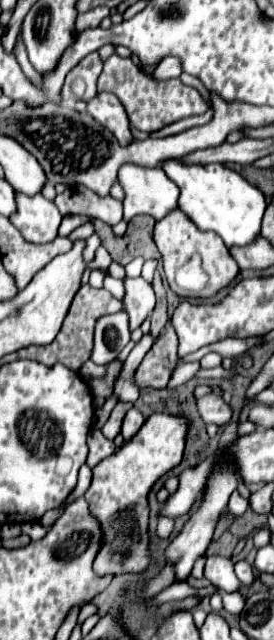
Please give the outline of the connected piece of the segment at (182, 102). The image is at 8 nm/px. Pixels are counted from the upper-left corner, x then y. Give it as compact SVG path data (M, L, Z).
M111 55L105 61L99 81L97 81L97 89L117 95L119 101L123 103L125 111L129 113L127 117L129 117L131 125L135 125L139 131L147 131L147 133L159 131L165 125L171 125L171 123L191 117L191 115L203 115L209 109L207 101L201 97L201 93L197 89L183 85L179 79L159 81L159 79L151 77L149 73L141 73L141 69L131 59L125 59L119 55Z

